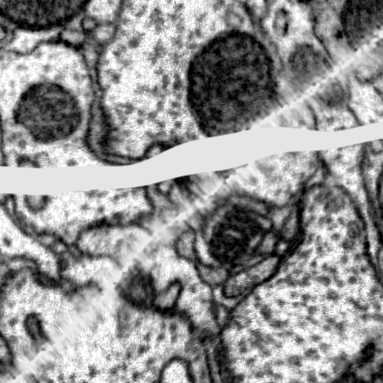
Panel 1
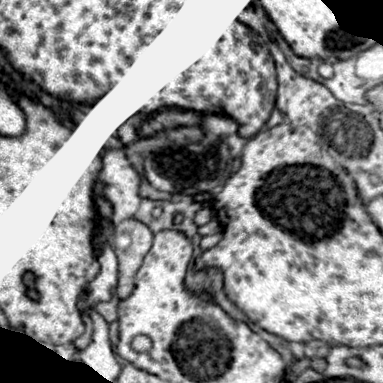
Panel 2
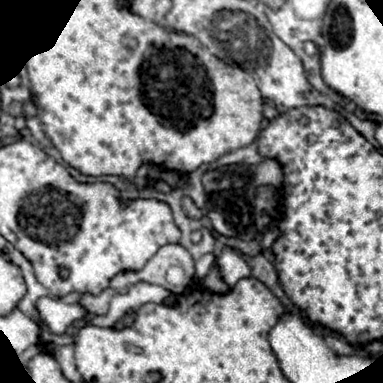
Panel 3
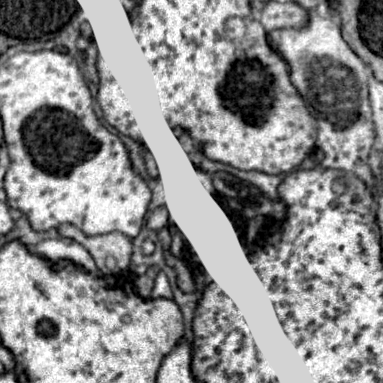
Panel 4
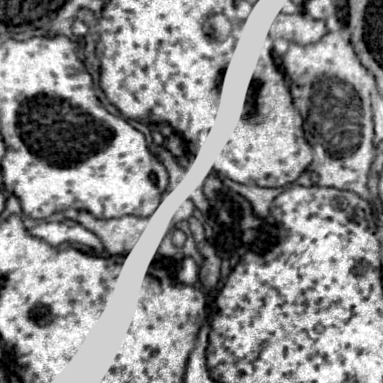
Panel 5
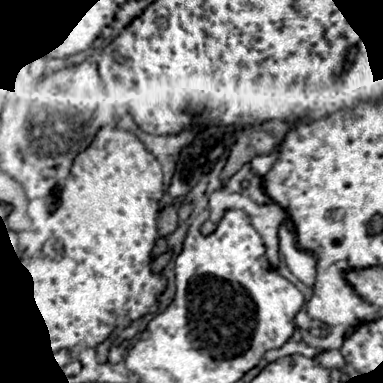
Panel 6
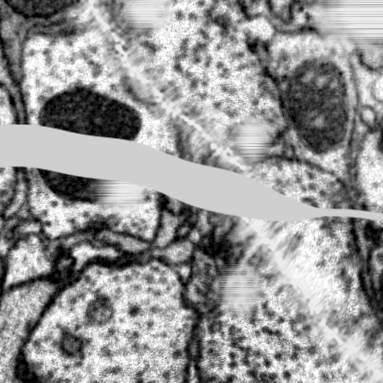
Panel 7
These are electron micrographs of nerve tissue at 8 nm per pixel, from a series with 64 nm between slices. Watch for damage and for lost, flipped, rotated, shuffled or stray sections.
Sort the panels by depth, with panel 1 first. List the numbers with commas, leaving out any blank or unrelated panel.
1, 2, 3, 4, 5, 6, 7

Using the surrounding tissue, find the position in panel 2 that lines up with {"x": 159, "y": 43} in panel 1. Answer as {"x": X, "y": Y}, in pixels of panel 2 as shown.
{"x": 324, "y": 294}

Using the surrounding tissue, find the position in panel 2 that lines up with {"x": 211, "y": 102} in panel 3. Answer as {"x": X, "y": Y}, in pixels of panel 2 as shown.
{"x": 285, "y": 172}

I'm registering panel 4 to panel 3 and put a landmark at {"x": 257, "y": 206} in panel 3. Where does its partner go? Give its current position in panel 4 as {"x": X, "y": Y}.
{"x": 252, "y": 231}

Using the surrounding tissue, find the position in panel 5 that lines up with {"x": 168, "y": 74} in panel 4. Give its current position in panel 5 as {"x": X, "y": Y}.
{"x": 145, "y": 77}

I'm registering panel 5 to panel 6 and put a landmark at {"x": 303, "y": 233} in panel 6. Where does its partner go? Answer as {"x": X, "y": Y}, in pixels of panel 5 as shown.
{"x": 81, "y": 253}

